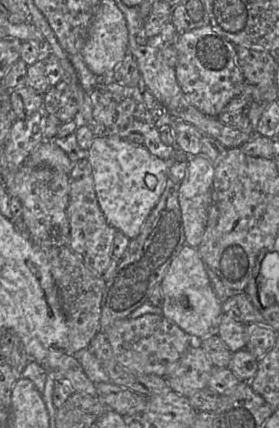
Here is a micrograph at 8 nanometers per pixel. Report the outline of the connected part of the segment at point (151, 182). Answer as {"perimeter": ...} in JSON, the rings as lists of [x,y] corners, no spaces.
{"perimeter":[[[107,135],[94,137],[90,148],[87,150],[87,161],[92,169],[93,183],[99,206],[109,225],[121,231],[130,240],[137,237],[141,229],[158,203],[168,178],[169,163],[153,156],[143,145],[132,145],[125,139]]]}

